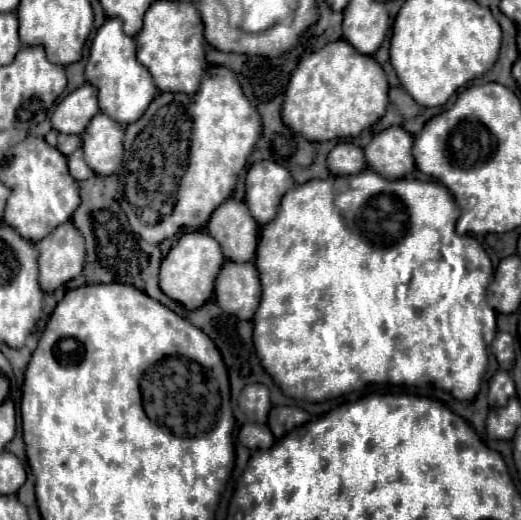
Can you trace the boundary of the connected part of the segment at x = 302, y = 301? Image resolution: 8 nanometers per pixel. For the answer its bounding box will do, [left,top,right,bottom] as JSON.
[254,168,497,402]

